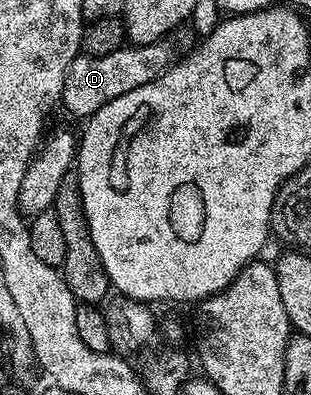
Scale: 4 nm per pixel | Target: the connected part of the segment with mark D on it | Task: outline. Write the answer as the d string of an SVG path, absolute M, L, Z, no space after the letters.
M182 25L157 43L148 43L142 47L126 45L120 47L115 53L107 53L107 57L95 57L94 55L78 54L71 61L69 72L65 78L65 84L61 90L60 102L73 115L88 117L103 109L115 97L123 97L131 93L139 85L147 85L147 81L155 81L168 67L175 66L180 59L185 58L199 42L199 34L190 25Z

